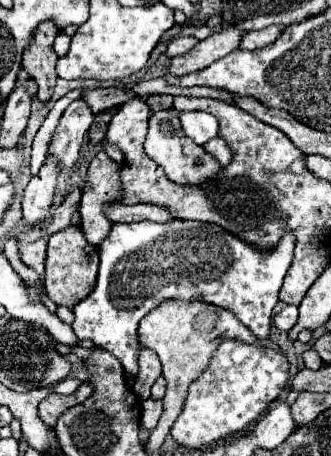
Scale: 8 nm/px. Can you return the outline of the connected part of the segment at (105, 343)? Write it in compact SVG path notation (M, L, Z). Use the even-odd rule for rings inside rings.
M168 221L168 223L116 223L108 237L98 247L100 253L100 273L92 295L74 307L74 333L78 339L90 339L98 347L110 351L130 375L138 375L138 353L142 349L138 341L138 325L144 315L156 309L164 299L188 299L200 297L204 303L232 311L258 339L268 339L270 335L270 315L278 303L278 291L282 279L290 267L294 253L294 235L286 233L274 251L258 251L238 237L222 231L222 227L200 221Z

